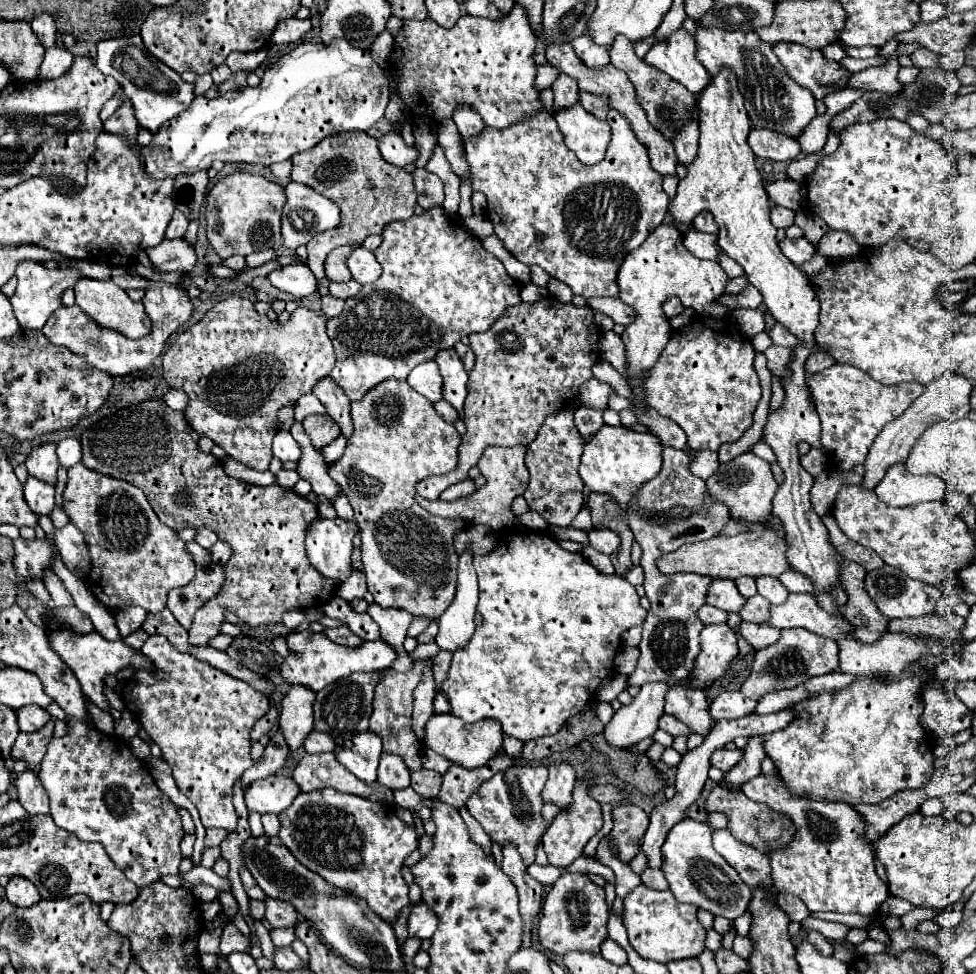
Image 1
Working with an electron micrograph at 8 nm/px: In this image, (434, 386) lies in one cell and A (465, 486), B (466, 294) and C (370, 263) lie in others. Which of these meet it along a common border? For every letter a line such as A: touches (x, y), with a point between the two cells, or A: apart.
A: apart
B: touches (417, 365)
C: apart

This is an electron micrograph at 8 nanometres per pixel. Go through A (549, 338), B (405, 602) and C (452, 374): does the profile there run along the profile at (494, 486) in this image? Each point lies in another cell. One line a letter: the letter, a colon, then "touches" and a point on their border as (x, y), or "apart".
A: touches (499, 445)
B: touches (439, 515)
C: apart

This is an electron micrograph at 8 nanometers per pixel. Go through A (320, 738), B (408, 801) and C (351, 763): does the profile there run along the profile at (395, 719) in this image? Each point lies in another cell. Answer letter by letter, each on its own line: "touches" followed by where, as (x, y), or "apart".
A: apart
B: apart
C: touches (378, 737)

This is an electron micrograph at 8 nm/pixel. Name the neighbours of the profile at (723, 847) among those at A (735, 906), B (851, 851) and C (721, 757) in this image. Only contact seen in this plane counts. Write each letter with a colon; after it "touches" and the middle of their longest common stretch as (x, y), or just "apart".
A: touches (728, 863)
B: touches (770, 875)
C: apart

